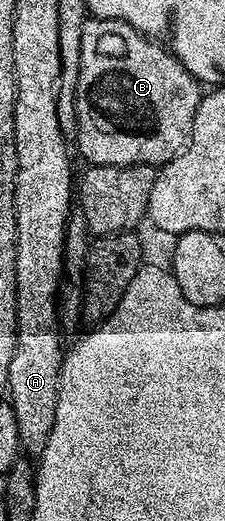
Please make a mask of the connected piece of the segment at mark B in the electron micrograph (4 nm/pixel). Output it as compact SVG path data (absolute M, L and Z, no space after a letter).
M89 16L88 22L82 27L82 55L80 56L80 70L78 71L78 83L76 84L76 131L74 145L80 148L80 153L85 157L88 165L150 165L159 167L184 152L188 138L192 136L194 127L194 115L200 106L202 96L201 82L197 81L186 67L172 52L167 44L159 45L159 40L153 39L146 33L140 33L134 27L127 25L125 21L114 19L102 19Z

